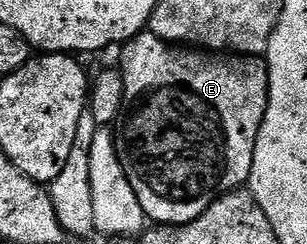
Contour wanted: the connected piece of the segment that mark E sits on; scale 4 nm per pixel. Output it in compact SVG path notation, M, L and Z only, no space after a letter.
M148 33L128 40L120 51L123 118L115 142L123 173L154 224L195 221L220 195L244 188L249 182L255 141L269 100L269 72L257 57L186 49Z

